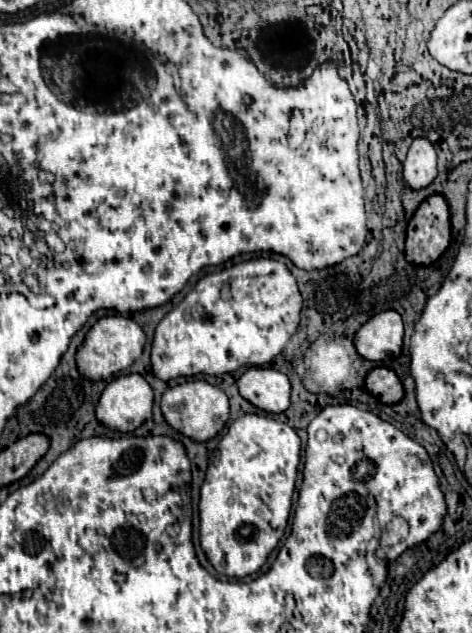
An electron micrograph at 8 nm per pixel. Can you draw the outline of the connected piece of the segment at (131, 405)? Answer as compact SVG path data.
M131 373L113 379L97 405L101 423L117 431L135 431L153 413L153 389L143 375Z

